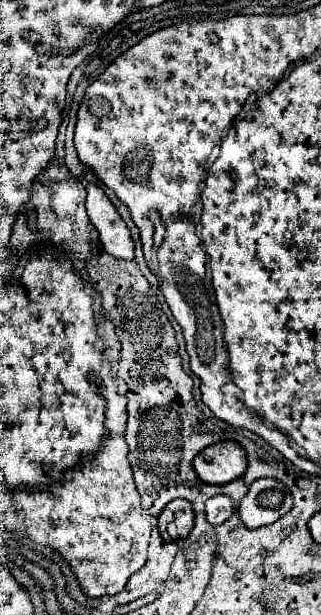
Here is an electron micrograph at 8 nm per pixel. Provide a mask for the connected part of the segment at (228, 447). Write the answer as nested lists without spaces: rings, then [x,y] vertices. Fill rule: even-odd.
[[[236,441],[214,443],[194,457],[196,475],[210,485],[224,485],[244,475],[248,461],[246,451]]]

